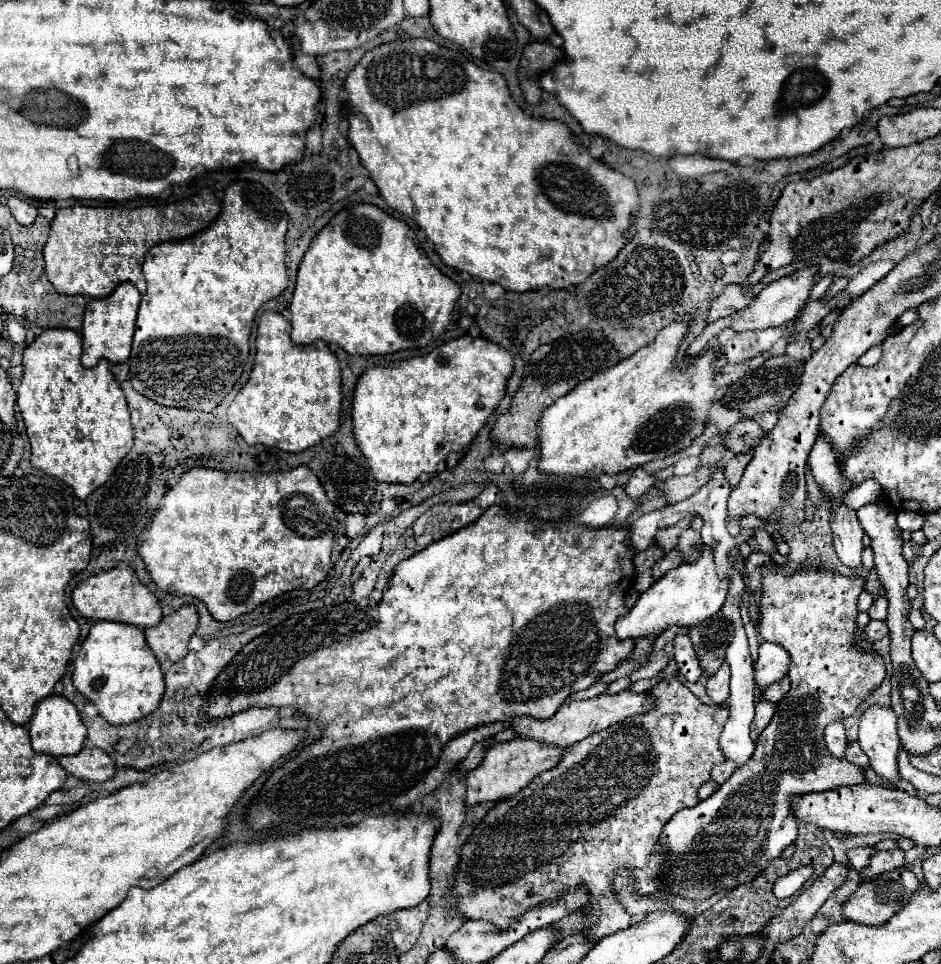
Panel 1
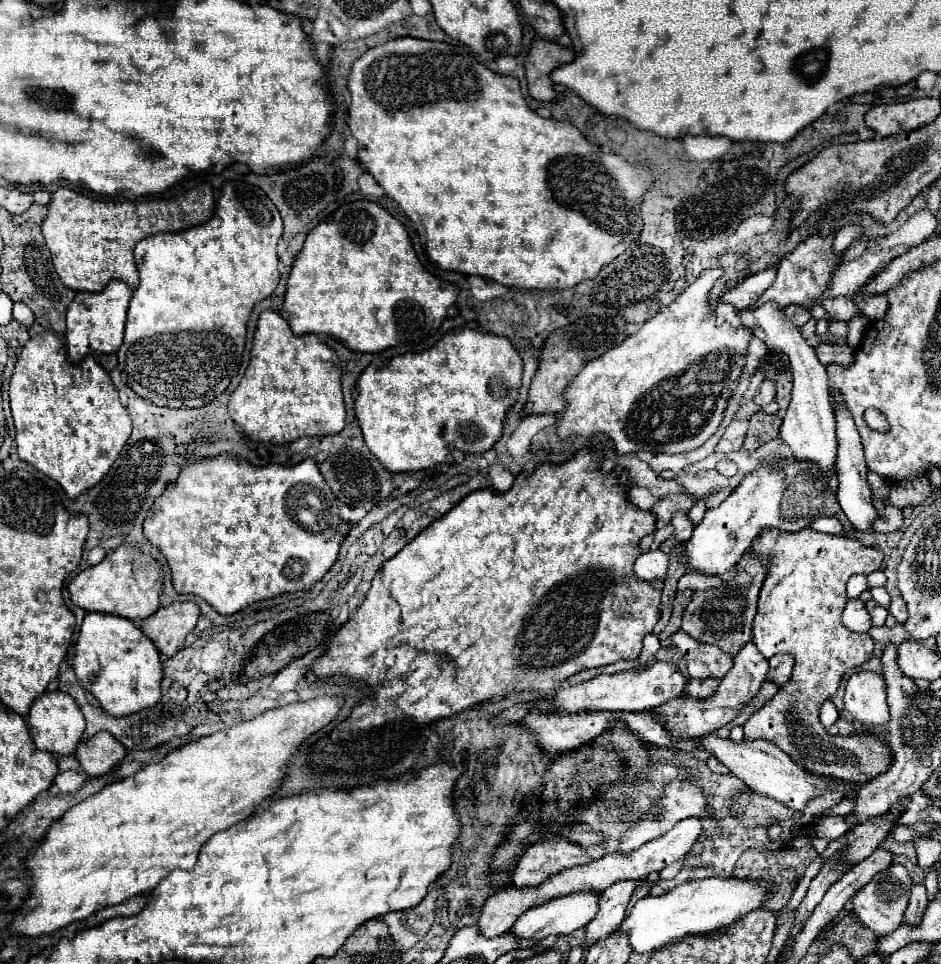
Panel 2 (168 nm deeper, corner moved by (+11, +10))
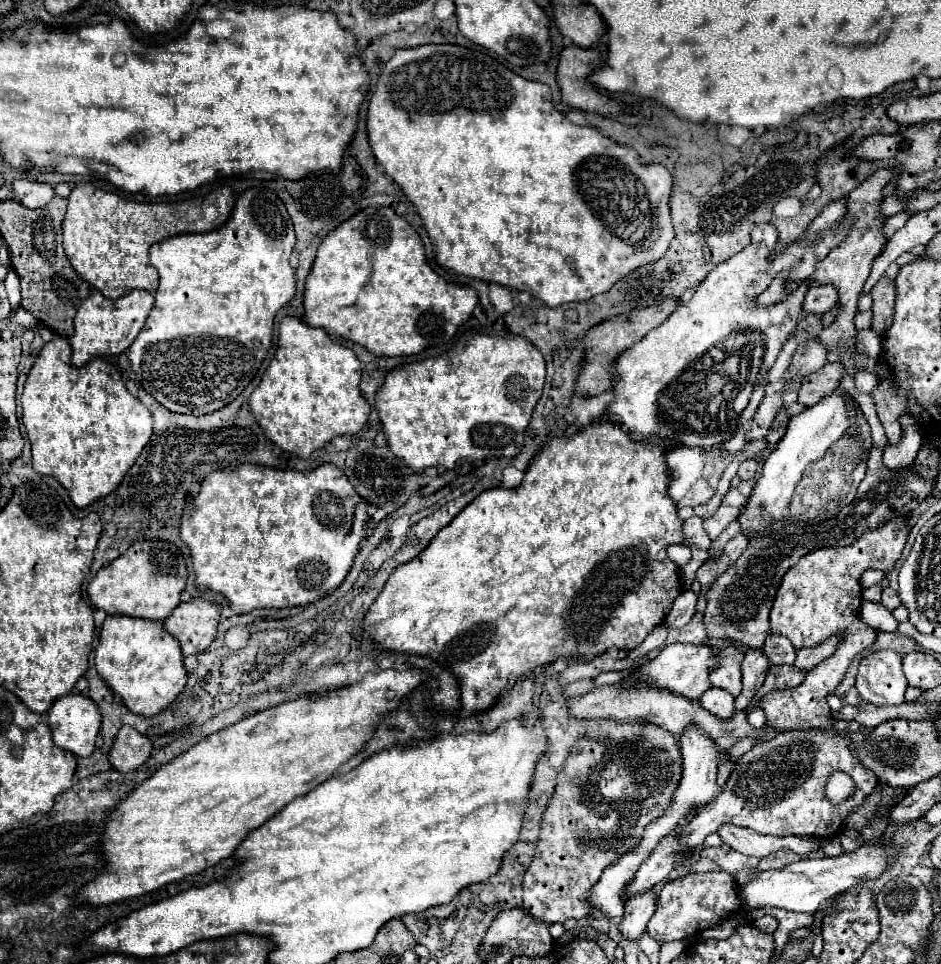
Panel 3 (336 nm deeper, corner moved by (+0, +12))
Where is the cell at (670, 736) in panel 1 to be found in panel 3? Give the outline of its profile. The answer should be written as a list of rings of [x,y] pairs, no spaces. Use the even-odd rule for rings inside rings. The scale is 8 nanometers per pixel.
[[[749,650],[741,662],[741,672],[743,672],[743,692],[735,700],[737,712],[747,710],[751,698],[757,694],[757,690],[763,686],[763,680],[769,672],[769,660],[761,650]]]

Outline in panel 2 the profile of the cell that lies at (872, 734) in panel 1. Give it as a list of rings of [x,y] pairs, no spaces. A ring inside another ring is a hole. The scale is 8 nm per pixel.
[[[856,672],[846,684],[844,710],[862,730],[872,732],[888,724],[886,682],[874,672]]]

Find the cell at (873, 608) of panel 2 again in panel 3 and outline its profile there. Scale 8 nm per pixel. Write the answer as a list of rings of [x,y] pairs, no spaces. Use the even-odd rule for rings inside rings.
[[[885,588],[883,590],[883,598],[881,598],[881,604],[887,608],[887,610],[895,610],[897,606],[899,606],[899,596],[897,596],[897,592],[893,590],[893,588]]]

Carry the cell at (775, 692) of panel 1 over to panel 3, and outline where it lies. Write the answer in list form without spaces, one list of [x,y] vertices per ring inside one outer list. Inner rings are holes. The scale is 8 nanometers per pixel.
[[[837,632],[837,636],[831,636],[827,642],[823,642],[817,648],[801,648],[797,652],[795,666],[801,670],[811,670],[813,666],[817,666],[821,660],[829,658],[837,650],[837,640],[841,640],[841,632]]]

